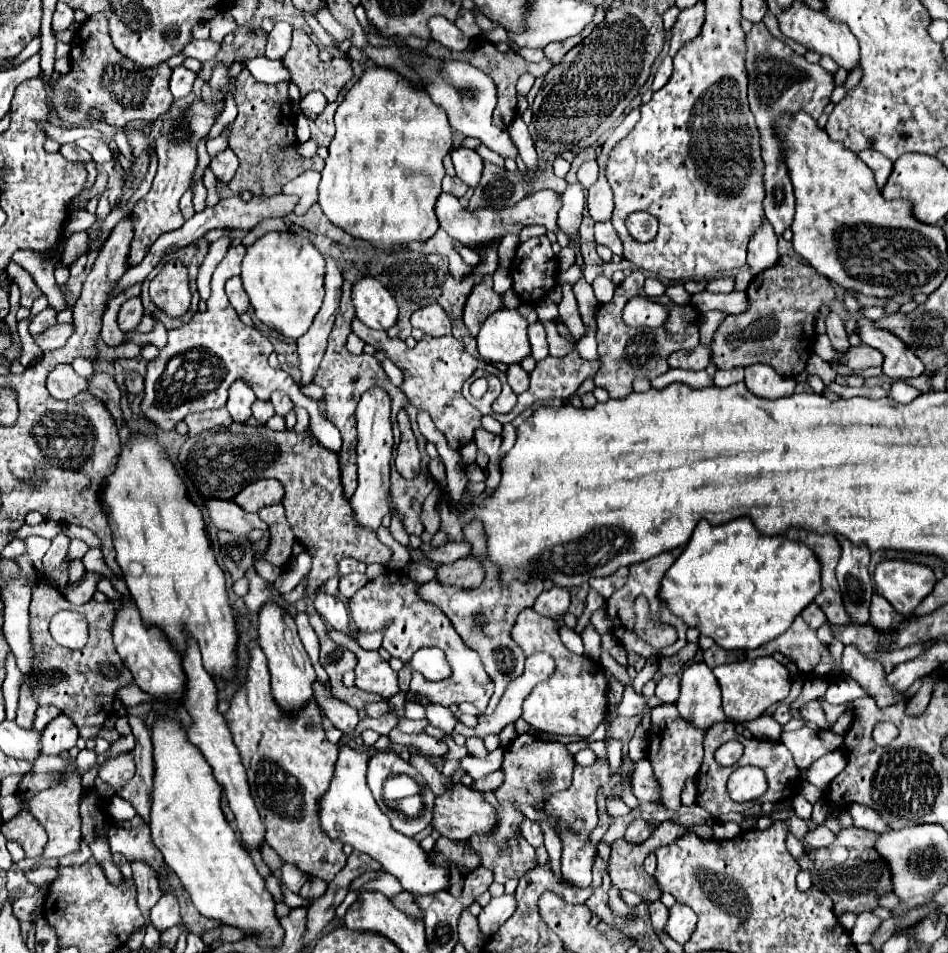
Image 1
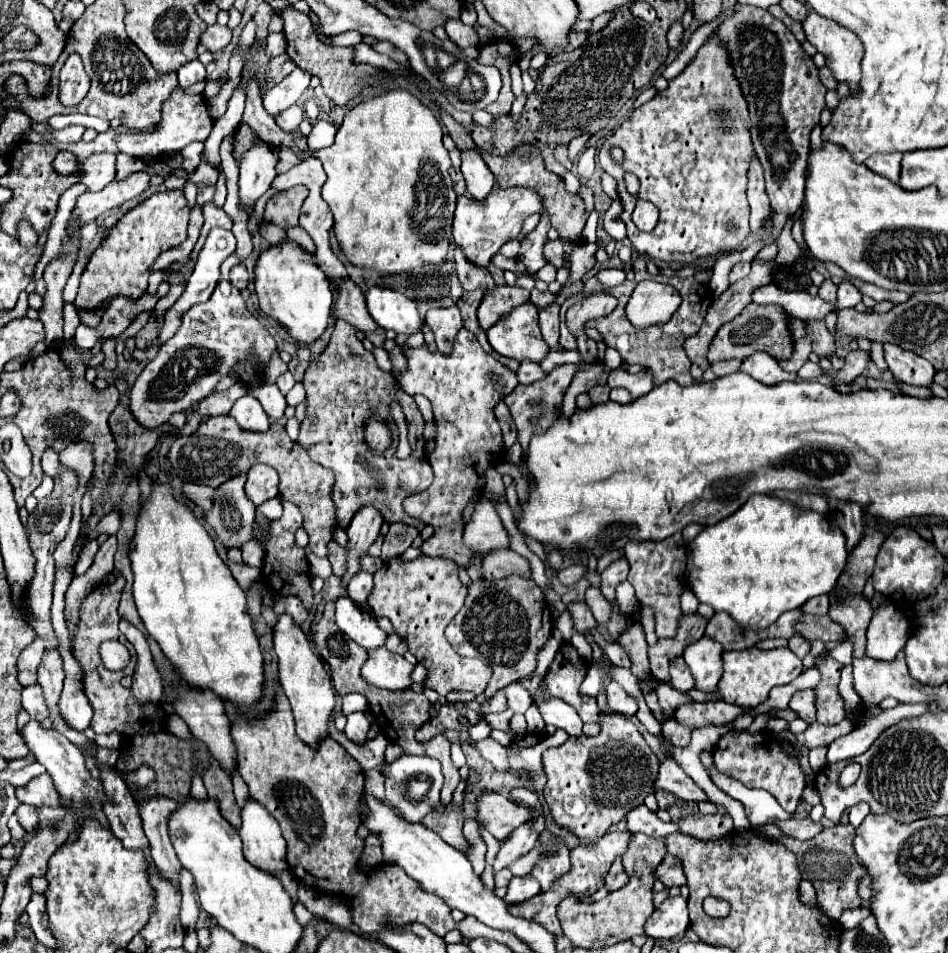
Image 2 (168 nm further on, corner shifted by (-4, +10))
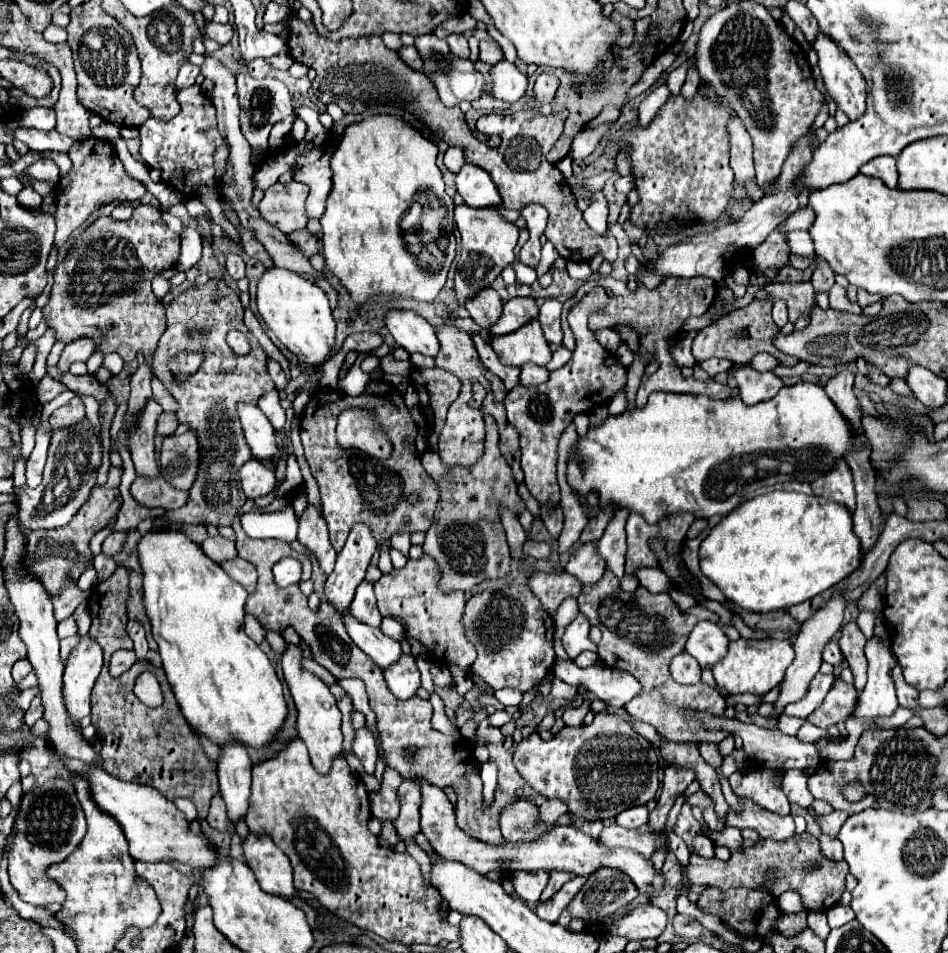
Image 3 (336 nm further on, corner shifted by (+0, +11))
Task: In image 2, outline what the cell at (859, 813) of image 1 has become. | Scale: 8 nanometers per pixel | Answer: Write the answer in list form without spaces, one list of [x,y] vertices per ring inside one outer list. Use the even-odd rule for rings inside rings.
[[[857,803],[853,809],[849,809],[849,823],[853,827],[859,827],[869,813],[871,813],[871,809],[869,809],[867,803]]]

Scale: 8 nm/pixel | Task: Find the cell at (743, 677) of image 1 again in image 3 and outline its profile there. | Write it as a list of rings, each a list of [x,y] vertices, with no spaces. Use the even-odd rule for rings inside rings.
[[[739,638],[735,642],[729,642],[729,652],[725,654],[725,658],[721,658],[721,662],[717,666],[713,666],[713,676],[715,682],[723,688],[727,688],[731,694],[743,694],[743,692],[751,692],[751,694],[767,694],[769,690],[773,690],[785,676],[787,666],[793,662],[793,646],[791,640],[773,640],[773,638],[765,638],[765,640],[745,640]]]

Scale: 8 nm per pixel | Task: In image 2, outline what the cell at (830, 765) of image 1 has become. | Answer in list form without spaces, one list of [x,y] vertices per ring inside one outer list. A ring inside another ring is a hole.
[[[917,703],[917,705],[897,705],[895,709],[887,709],[883,715],[871,719],[869,723],[865,723],[863,727],[855,727],[849,735],[835,739],[829,747],[827,747],[827,763],[837,763],[837,761],[847,761],[853,759],[861,753],[865,753],[871,743],[877,739],[877,735],[881,735],[881,731],[885,731],[887,727],[895,725],[901,719],[907,717],[917,717],[923,715],[929,709],[927,703]]]

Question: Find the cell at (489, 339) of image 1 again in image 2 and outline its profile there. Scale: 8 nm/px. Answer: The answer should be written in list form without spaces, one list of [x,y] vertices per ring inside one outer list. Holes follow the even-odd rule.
[[[523,303],[509,315],[503,315],[495,327],[489,327],[487,339],[493,351],[517,361],[529,359],[539,363],[547,355],[549,347],[541,337],[537,313],[539,309],[533,303]]]

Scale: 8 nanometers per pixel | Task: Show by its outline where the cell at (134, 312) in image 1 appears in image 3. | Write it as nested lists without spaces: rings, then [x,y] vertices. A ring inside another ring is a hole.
[[[79,338],[79,340],[67,344],[63,348],[63,352],[61,352],[59,362],[57,362],[59,374],[67,374],[71,362],[75,362],[75,360],[87,360],[93,352],[95,352],[95,344],[89,338]]]

